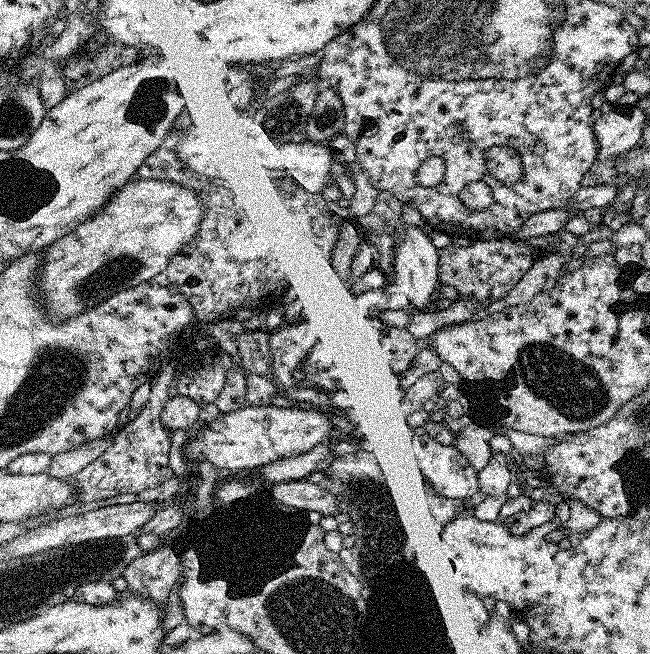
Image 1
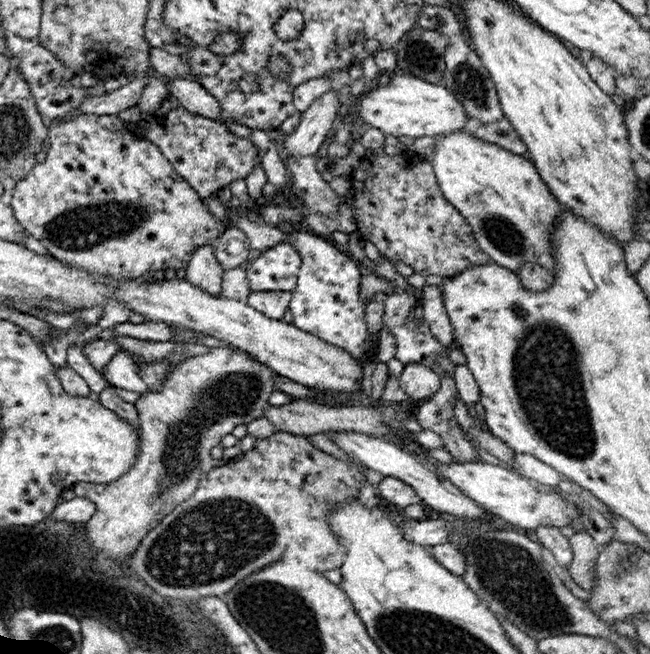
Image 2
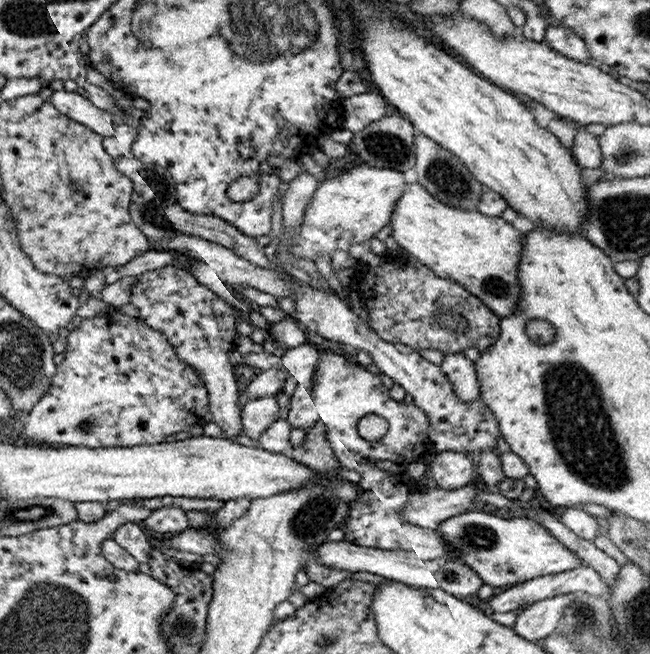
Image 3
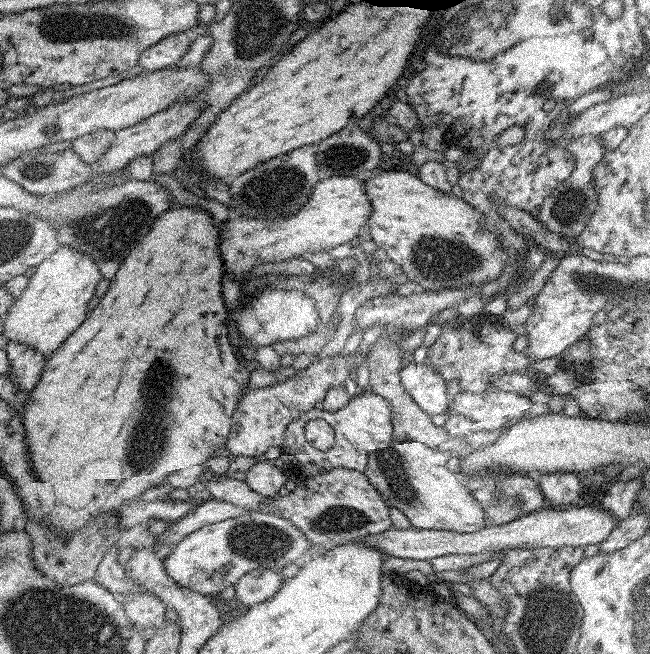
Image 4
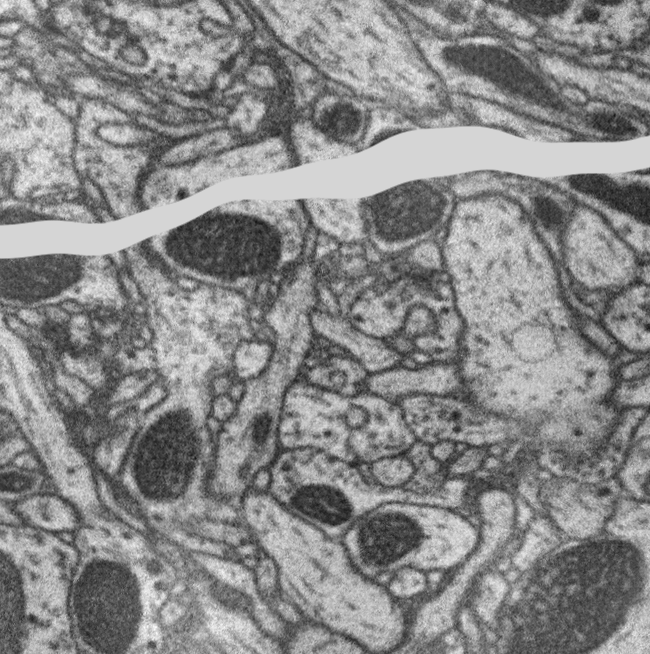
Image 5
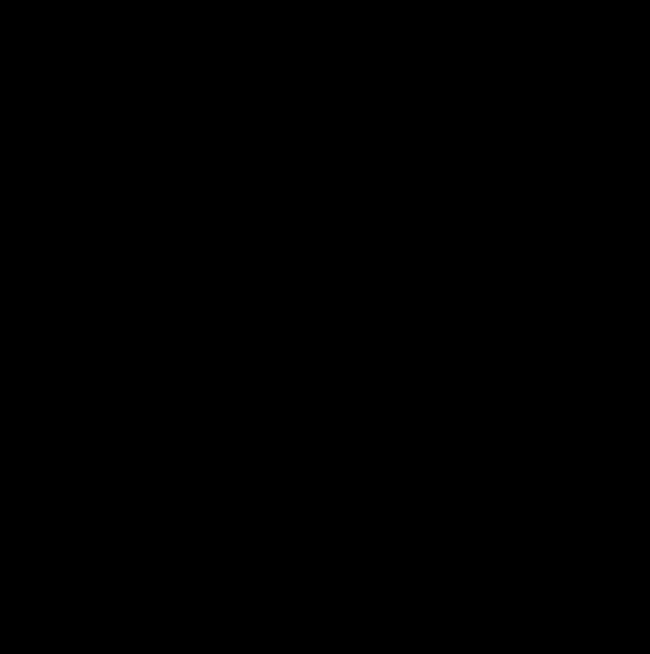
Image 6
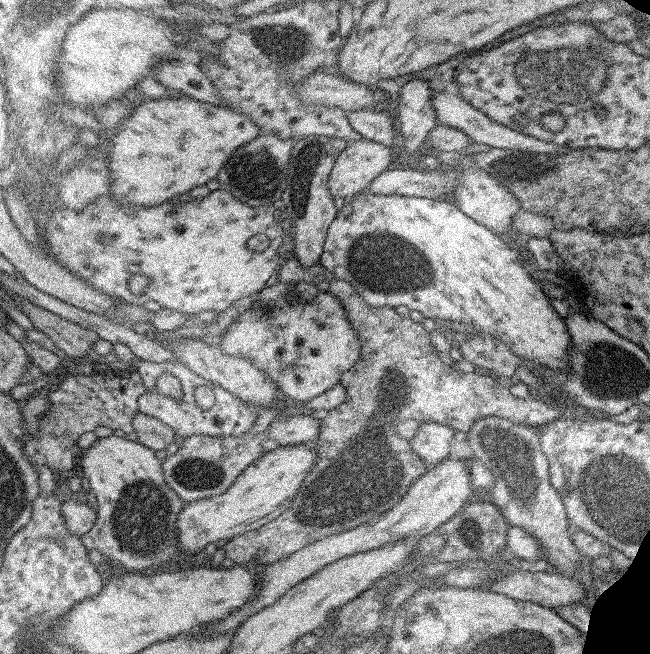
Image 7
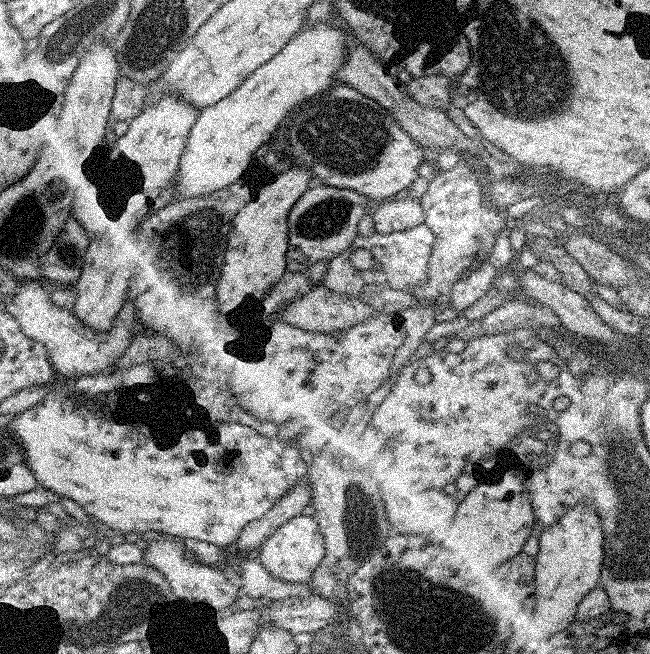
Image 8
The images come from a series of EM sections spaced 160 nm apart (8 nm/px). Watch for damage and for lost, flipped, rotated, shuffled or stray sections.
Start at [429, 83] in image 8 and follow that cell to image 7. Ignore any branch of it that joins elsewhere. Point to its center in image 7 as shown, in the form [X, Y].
[80, 519]

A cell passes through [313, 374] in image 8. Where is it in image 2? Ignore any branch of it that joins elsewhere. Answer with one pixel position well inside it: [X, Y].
[274, 270]

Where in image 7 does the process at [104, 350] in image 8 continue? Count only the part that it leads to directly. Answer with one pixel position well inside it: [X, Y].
[523, 495]

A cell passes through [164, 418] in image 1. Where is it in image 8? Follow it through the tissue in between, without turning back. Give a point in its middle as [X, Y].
[395, 215]

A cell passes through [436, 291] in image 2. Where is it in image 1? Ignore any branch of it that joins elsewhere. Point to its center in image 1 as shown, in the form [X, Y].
[139, 457]

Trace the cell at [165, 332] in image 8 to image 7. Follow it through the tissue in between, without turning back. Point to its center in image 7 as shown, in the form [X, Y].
[431, 442]

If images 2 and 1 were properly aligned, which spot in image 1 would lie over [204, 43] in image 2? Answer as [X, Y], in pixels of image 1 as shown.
[527, 177]

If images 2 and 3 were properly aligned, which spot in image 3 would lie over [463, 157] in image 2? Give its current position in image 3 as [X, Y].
[442, 232]

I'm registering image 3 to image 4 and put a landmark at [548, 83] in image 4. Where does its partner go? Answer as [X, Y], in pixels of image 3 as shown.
[190, 79]

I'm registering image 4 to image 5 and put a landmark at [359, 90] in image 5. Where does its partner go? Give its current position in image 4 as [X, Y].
[315, 135]

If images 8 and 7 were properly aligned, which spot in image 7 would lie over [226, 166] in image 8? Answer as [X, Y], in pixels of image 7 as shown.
[256, 559]

